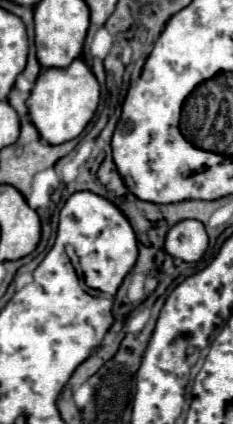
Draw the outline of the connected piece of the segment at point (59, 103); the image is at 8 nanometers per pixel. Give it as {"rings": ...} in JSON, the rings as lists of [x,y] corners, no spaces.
{"rings":[[[76,58],[66,68],[44,68],[26,104],[30,110],[30,120],[38,128],[40,136],[48,144],[62,144],[76,138],[88,126],[98,108],[98,102],[100,102],[98,80],[94,78],[86,62],[82,58]]]}

